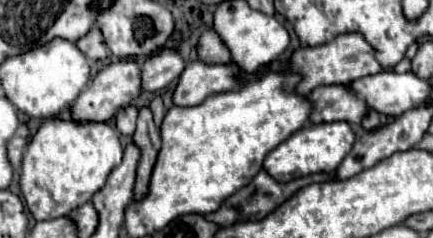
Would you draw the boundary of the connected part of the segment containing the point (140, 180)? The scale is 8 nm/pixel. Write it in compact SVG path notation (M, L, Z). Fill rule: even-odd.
M143 107L139 111L139 121L137 121L137 131L133 137L139 137L139 143L143 147L143 155L139 161L137 169L137 181L135 181L135 191L133 191L133 201L139 201L147 195L149 189L149 179L153 165L157 161L157 153L161 149L161 135L153 123L153 115L149 107Z

